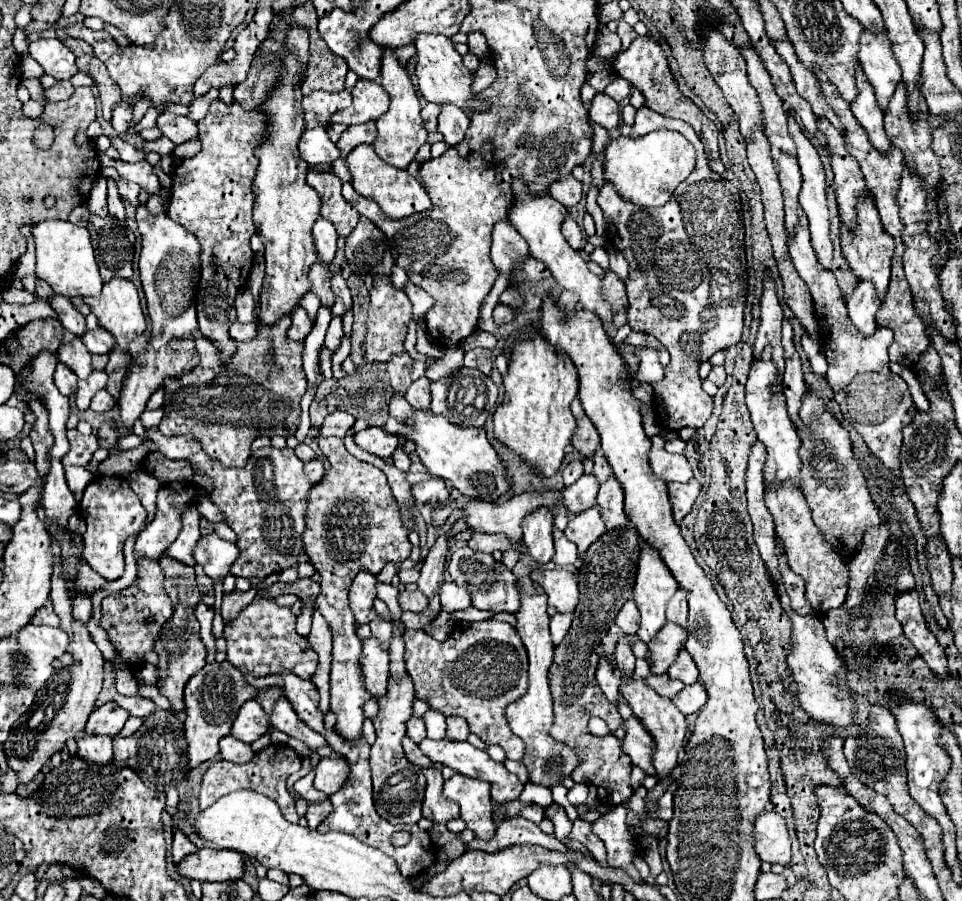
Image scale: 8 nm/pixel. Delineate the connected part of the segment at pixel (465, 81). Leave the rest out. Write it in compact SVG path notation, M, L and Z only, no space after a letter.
M417 34L415 38L415 48L417 48L417 66L415 66L415 74L417 74L417 82L419 82L419 90L423 94L423 98L427 102L451 102L459 108L473 108L473 110L487 110L489 104L483 104L479 100L471 100L475 94L471 92L471 80L473 74L465 70L459 52L455 50L451 38L443 36L443 34Z

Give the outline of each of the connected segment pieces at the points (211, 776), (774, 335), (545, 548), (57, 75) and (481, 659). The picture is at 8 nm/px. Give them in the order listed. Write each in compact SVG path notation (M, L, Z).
M273 744L265 750L261 750L259 754L253 756L253 760L245 762L245 764L233 764L227 760L215 760L209 764L207 772L203 774L201 780L201 790L199 790L199 808L207 808L209 804L213 804L215 800L219 800L221 796L241 790L241 788L251 788L257 790L265 796L269 796L271 800L275 800L285 816L285 820L289 822L299 822L299 814L295 810L295 802L287 790L287 778L291 774L295 774L301 768L301 756L287 744Z
M765 278L765 292L761 296L761 324L757 342L753 348L753 358L759 360L763 350L771 346L771 360L777 368L777 378L783 378L783 346L781 346L781 324L783 324L783 310L775 296L775 284L771 278Z
M535 512L523 520L523 544L527 554L537 564L547 564L553 558L553 516L549 512Z
M39 38L29 44L29 54L55 80L69 80L77 72L73 52L59 38Z
M485 620L485 622L457 622L457 624L453 626L451 636L449 636L445 642L437 642L435 638L431 638L431 636L429 636L427 632L423 632L423 630L405 630L403 640L405 640L407 674L413 678L415 696L421 698L421 700L427 700L431 708L441 710L445 716L461 716L461 718L465 718L467 724L469 724L469 728L471 728L471 732L477 734L485 744L499 744L499 746L505 750L507 758L511 758L511 760L521 760L523 754L525 754L523 740L511 732L511 728L509 728L509 724L507 724L507 718L505 718L505 708L507 708L511 702L515 702L517 698L521 698L523 692L527 690L527 652L525 652L525 648L523 648L523 642L519 640L519 636L515 636L515 628L513 628L511 624L507 624L507 622L497 622L497 620Z

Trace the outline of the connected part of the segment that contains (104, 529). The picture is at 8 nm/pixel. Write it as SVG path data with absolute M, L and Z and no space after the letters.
M97 476L83 494L79 504L81 516L85 518L87 532L83 534L83 560L103 578L115 580L123 574L123 544L129 536L137 534L147 524L147 510L139 496L131 490L129 482L121 476Z

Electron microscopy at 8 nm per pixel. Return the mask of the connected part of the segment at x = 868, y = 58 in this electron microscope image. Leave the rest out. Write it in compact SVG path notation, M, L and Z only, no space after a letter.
M865 30L861 36L859 62L869 84L875 88L879 108L885 112L897 84L901 82L901 68L891 52L889 40L887 38L879 40L879 36L869 36L869 32Z

